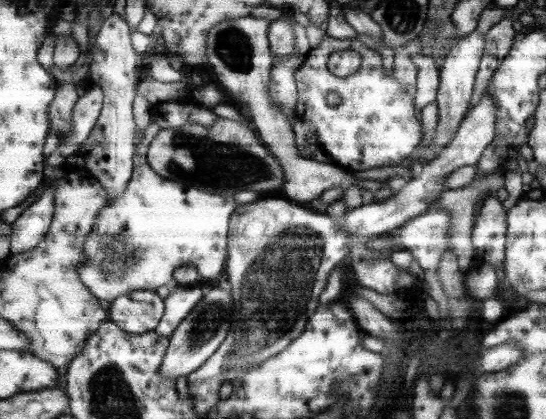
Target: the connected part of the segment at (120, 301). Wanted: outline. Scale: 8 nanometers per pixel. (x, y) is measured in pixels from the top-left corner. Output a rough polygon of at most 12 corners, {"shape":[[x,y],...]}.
{"shape":[[158,293],[113,300],[108,319],[135,335],[154,331],[165,313]]}

